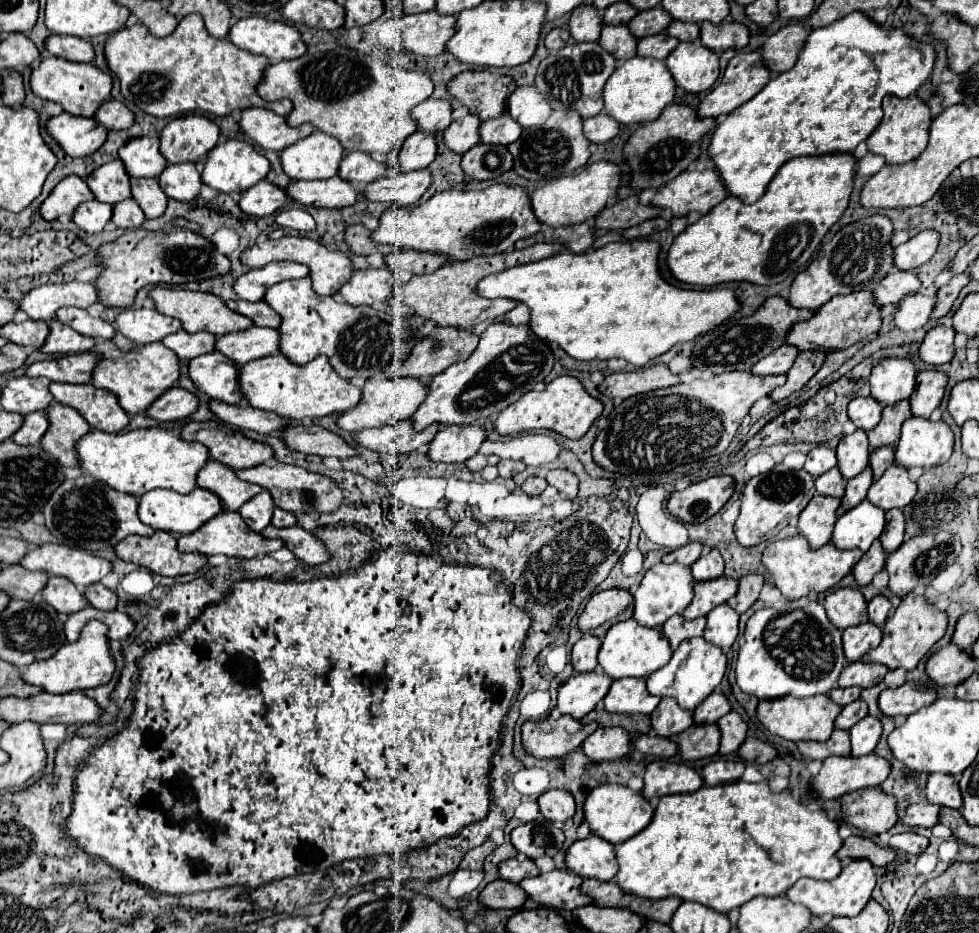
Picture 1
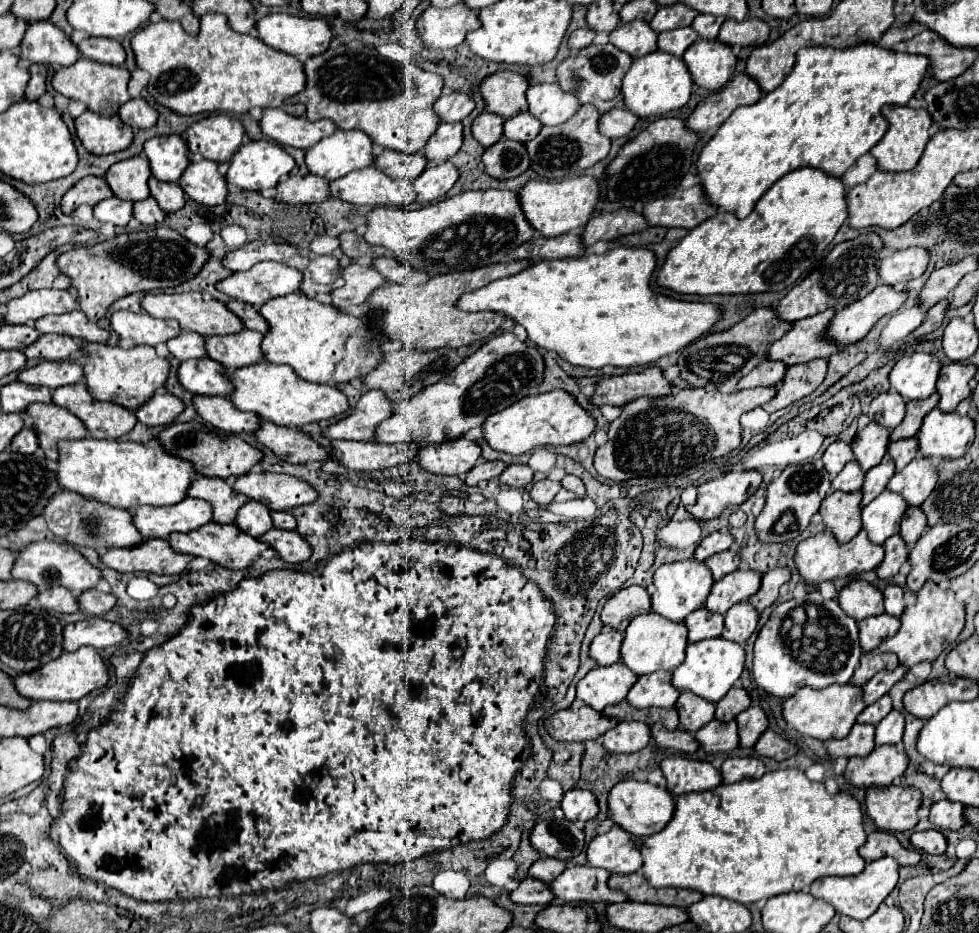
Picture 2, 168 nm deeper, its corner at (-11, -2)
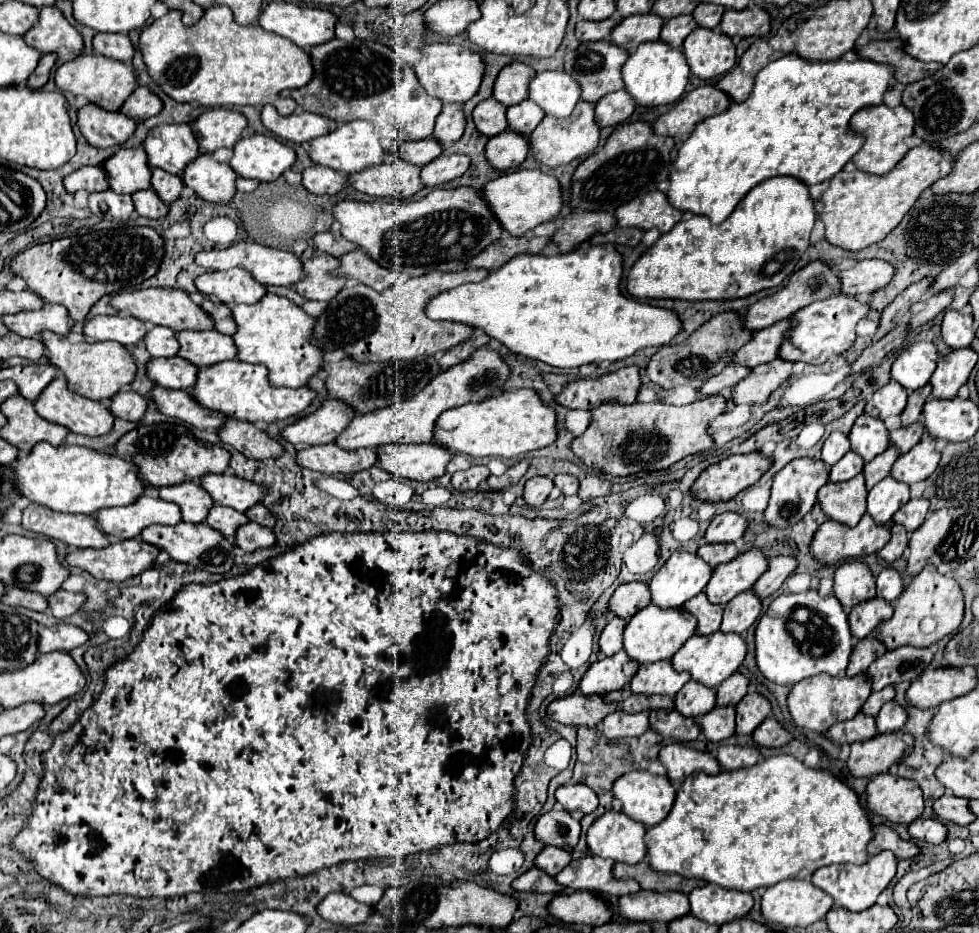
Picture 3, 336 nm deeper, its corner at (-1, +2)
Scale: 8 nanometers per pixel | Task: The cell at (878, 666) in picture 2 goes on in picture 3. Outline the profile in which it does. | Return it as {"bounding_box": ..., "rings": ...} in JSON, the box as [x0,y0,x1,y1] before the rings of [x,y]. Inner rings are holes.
{"bounding_box":[846,636,886,676],"rings":[[[874,636],[862,638],[850,656],[850,664],[846,668],[846,676],[858,676],[864,674],[866,668],[876,660],[876,656],[882,656],[886,652],[886,646],[880,640],[874,640]]]}

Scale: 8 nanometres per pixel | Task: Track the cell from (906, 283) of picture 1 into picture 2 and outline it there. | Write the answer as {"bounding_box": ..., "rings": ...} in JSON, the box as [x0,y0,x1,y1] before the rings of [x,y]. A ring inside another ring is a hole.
{"bounding_box":[828,284,908,346],"rings":[[[880,284],[866,298],[856,300],[850,306],[838,310],[830,322],[828,336],[832,336],[842,346],[856,342],[864,338],[882,316],[896,312],[906,298],[908,296],[904,296],[904,290]]]}

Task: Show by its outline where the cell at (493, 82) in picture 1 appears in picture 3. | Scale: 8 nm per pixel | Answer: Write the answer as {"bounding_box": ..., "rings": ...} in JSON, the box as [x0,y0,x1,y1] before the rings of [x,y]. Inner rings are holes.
{"bounding_box":[494,62,536,106],"rings":[[[512,62],[504,66],[494,84],[494,98],[504,106],[514,106],[528,98],[530,80],[534,80],[536,72],[524,62]]]}

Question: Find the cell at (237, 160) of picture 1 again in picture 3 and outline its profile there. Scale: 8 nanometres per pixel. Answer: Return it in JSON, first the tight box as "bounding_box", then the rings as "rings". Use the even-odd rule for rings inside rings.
{"bounding_box":[230,134,296,182],"rings":[[[252,134],[244,136],[234,146],[230,166],[242,178],[270,182],[290,170],[296,162],[296,152],[274,136]]]}

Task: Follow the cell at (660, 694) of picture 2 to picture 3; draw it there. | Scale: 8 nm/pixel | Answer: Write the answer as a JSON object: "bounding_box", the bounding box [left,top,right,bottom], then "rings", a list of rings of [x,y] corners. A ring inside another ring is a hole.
{"bounding_box":[630,660,690,696],"rings":[[[670,660],[640,664],[636,676],[630,682],[634,694],[666,694],[676,696],[676,692],[690,680],[688,672],[676,672]]]}

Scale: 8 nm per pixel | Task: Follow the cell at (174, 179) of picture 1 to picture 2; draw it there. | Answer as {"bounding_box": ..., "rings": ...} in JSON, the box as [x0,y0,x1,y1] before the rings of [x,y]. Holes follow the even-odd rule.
{"bounding_box":[178,160,226,206],"rings":[[[196,160],[192,162],[182,178],[178,180],[180,188],[198,204],[216,206],[226,200],[226,180],[216,170],[216,162],[212,160]]]}

